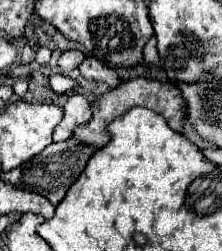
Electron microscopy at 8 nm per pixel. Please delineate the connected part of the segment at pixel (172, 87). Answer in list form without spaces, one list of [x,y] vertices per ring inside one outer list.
[[[132,78],[128,82],[122,82],[118,84],[114,90],[110,92],[104,92],[104,94],[98,94],[96,100],[92,102],[92,120],[88,124],[82,124],[74,130],[74,138],[78,138],[80,142],[86,142],[86,144],[94,144],[94,146],[104,146],[108,140],[110,140],[110,132],[108,132],[108,124],[116,118],[120,118],[124,112],[128,112],[130,108],[134,106],[144,106],[144,108],[150,108],[154,110],[156,114],[160,114],[166,124],[180,132],[182,134],[182,124],[184,124],[184,118],[186,118],[186,100],[182,98],[182,92],[178,88],[178,82],[172,82],[172,80],[158,80],[158,78]]]

